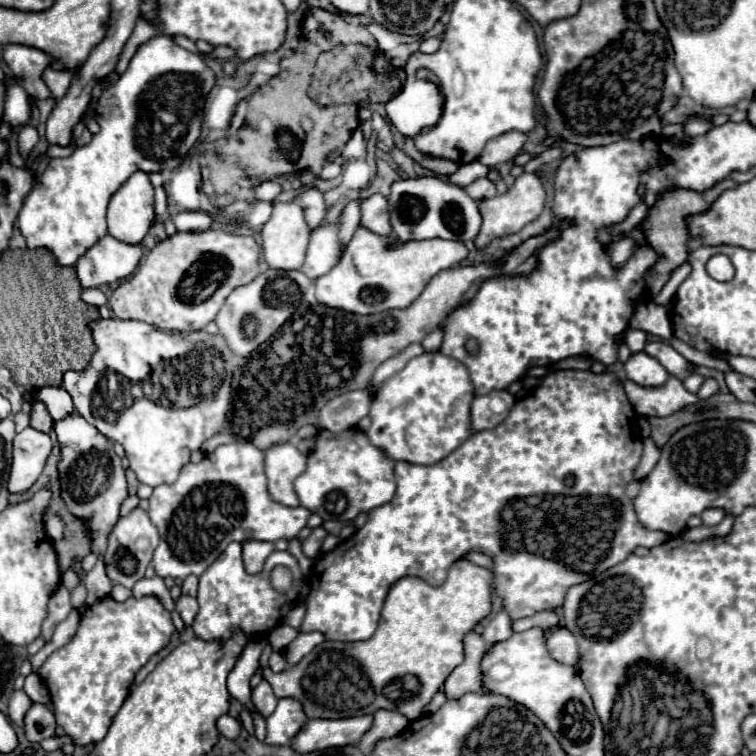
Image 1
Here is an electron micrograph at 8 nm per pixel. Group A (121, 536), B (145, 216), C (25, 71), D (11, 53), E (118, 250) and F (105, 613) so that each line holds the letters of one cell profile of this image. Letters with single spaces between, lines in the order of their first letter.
A
B
C D
E
F

